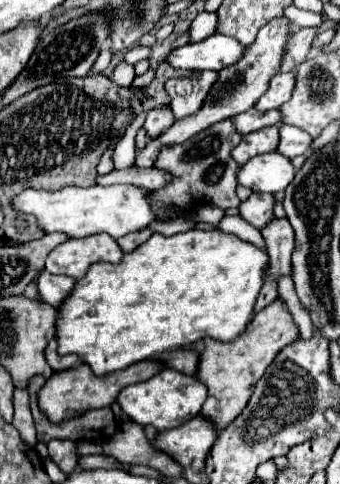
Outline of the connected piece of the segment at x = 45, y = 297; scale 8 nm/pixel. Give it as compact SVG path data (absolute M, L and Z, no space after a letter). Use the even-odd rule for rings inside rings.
M42 270L40 278L38 278L38 292L40 292L42 302L48 302L50 306L58 308L70 296L70 290L74 284L76 284L76 280L70 276L54 276L54 274Z

